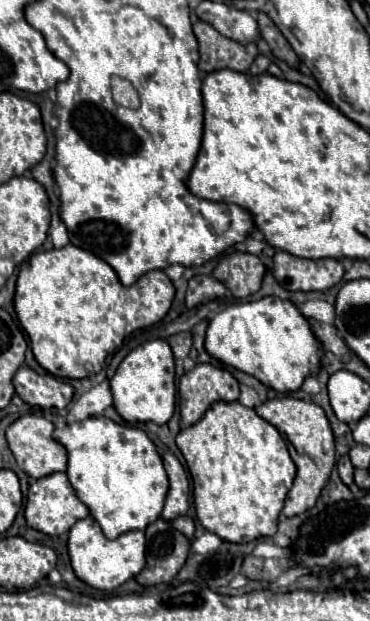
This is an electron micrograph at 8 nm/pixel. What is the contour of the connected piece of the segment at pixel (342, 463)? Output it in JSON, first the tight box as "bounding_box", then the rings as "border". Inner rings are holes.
{"bounding_box":[336,456,354,484],"border":[[[340,456],[336,468],[338,468],[340,480],[342,480],[344,484],[352,484],[352,482],[354,482],[354,478],[352,478],[352,474],[354,474],[354,466],[352,466],[352,462],[350,462],[348,456]]]}

